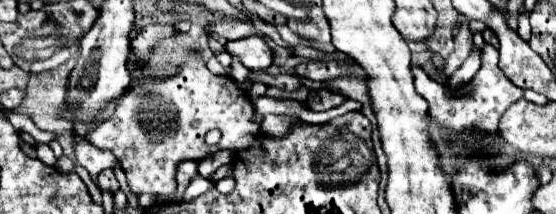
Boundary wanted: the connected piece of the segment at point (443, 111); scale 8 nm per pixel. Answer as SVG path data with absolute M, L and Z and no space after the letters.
M483 43L483 53L481 53L481 69L479 73L461 89L449 89L445 85L439 85L437 81L429 79L421 67L413 67L415 73L415 89L417 93L429 103L429 113L433 119L443 123L445 127L451 127L453 131L459 131L467 125L477 125L483 127L491 135L497 134L501 115L507 110L511 103L523 97L523 89L513 85L505 73L497 67L499 61L499 51L491 43Z

